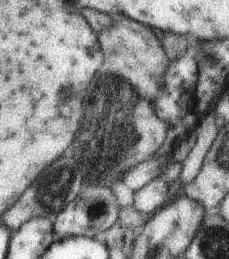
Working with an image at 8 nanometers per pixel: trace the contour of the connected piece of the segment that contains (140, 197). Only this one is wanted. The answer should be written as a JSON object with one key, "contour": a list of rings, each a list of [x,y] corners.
{"contour":[[[165,172],[141,189],[135,190],[133,195],[133,205],[141,214],[155,213],[157,209],[162,209],[165,203],[169,203],[169,187],[166,181]]]}

